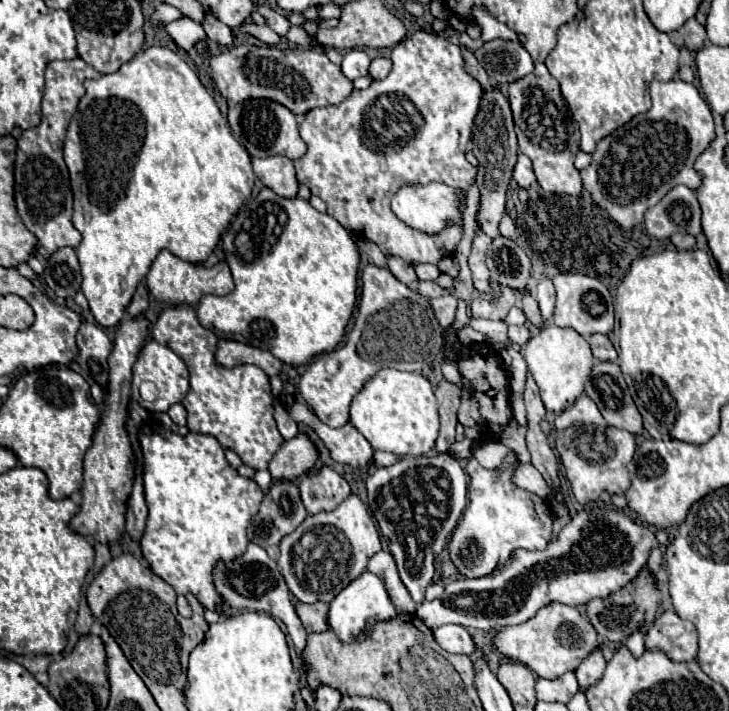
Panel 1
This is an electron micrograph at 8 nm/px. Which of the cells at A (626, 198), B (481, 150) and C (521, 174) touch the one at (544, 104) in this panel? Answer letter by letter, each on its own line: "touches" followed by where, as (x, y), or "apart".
A: touches (581, 180)
B: touches (513, 123)
C: touches (532, 164)

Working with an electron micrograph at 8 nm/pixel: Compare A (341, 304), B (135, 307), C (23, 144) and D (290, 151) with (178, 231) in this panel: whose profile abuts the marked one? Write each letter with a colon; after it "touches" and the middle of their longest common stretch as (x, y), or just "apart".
A: touches (234, 216)
B: touches (132, 297)
C: touches (76, 110)
D: touches (236, 139)

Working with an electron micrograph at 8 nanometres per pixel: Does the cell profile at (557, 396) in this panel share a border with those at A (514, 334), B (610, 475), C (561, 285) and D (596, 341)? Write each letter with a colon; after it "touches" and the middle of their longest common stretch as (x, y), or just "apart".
A: touches (528, 339)
B: touches (570, 405)
C: touches (569, 328)
D: touches (590, 348)

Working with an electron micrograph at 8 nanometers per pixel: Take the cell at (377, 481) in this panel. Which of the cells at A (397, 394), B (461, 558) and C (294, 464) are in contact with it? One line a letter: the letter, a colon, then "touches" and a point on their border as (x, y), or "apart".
A: touches (416, 455)
B: touches (465, 505)
C: apart

